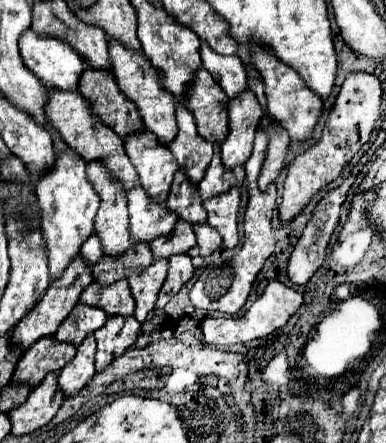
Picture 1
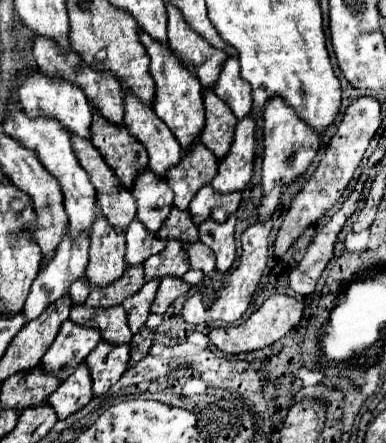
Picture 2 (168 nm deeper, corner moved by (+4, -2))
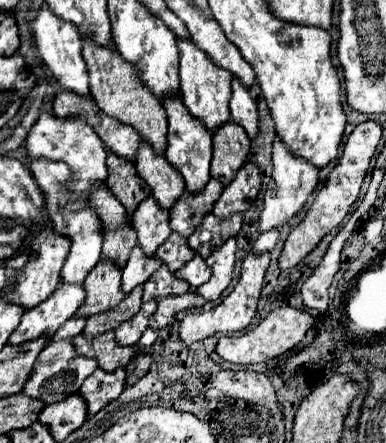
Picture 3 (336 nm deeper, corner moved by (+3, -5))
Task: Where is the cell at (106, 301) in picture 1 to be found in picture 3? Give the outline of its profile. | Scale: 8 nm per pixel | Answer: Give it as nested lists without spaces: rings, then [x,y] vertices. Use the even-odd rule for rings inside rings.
[[[107,332],[93,340],[87,340],[83,334],[75,336],[73,340],[75,352],[79,356],[87,356],[97,360],[99,368],[105,372],[115,372],[117,368],[125,368],[133,358],[133,348],[115,344],[115,334]]]

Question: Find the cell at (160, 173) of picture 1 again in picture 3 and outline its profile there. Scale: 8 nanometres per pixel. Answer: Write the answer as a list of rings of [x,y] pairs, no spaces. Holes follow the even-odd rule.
[[[147,198],[141,208],[137,208],[137,214],[131,218],[131,226],[137,232],[139,246],[145,252],[145,256],[153,256],[157,248],[169,238],[169,212],[163,208],[157,208],[157,202],[153,198]]]

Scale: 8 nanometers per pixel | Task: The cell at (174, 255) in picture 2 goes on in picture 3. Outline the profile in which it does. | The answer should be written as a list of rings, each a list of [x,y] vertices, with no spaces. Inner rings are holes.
[[[161,268],[157,270],[143,286],[143,302],[147,300],[161,300],[161,298],[167,298],[167,296],[181,296],[189,292],[189,284],[177,280],[169,268]]]

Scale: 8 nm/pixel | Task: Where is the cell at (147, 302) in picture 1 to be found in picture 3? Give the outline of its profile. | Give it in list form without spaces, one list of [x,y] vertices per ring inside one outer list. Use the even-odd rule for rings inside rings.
[[[147,302],[141,306],[141,310],[137,312],[137,316],[133,316],[133,320],[121,324],[115,330],[115,340],[119,346],[133,346],[137,344],[137,340],[141,338],[141,334],[147,330],[147,322],[149,318],[155,314],[157,310],[157,302]]]

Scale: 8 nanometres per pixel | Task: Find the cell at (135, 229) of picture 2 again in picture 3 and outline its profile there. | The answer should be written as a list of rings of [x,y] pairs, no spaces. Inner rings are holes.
[[[135,246],[127,266],[121,272],[121,290],[129,294],[135,286],[143,286],[151,278],[151,274],[157,272],[159,268],[161,268],[161,262],[157,258],[147,258],[141,252],[141,248]]]

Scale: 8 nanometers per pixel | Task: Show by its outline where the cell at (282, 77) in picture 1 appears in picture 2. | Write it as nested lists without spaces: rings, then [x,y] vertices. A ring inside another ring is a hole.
[[[272,97],[268,99],[266,107],[264,107],[264,165],[262,165],[262,187],[264,193],[268,193],[276,183],[292,183],[298,175],[302,175],[316,151],[320,147],[320,137],[318,133],[306,123],[302,121],[296,111],[286,105],[286,101],[282,97]]]

